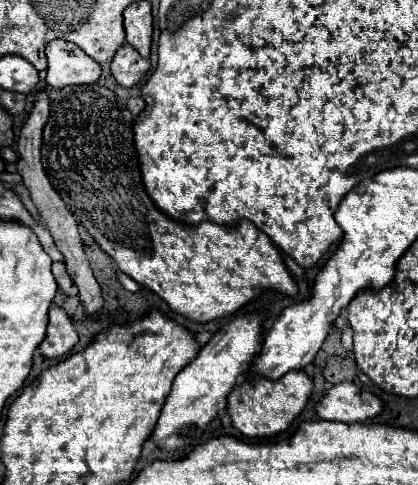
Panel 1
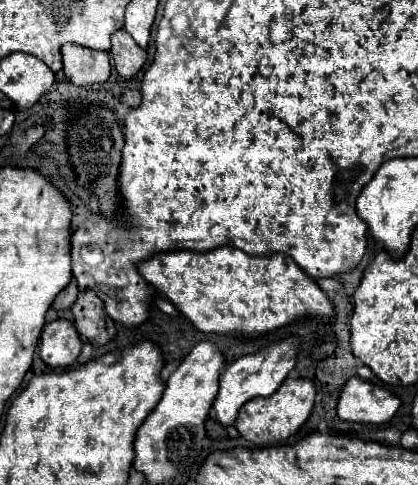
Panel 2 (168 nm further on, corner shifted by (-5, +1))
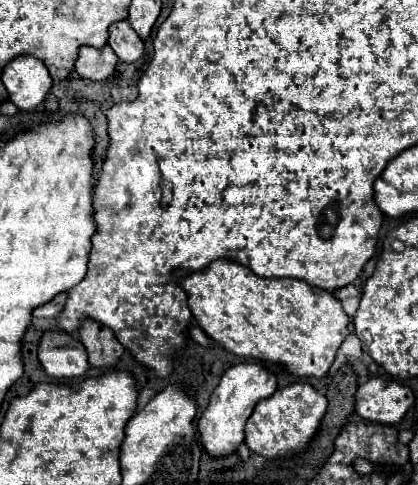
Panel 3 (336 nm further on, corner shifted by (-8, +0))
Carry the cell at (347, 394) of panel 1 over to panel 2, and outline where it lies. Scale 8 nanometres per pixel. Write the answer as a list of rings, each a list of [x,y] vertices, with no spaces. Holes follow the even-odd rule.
[[[349,378],[337,402],[337,416],[347,422],[383,424],[393,418],[399,404],[399,398],[387,388],[361,378]]]

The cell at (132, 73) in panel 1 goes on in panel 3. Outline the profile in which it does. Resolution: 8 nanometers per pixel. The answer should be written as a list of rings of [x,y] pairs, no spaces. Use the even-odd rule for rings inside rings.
[[[126,19],[116,21],[116,23],[110,25],[110,29],[108,29],[108,45],[126,63],[132,63],[132,61],[140,59],[142,53],[144,53],[142,39],[136,35],[136,31],[130,27],[130,23]]]

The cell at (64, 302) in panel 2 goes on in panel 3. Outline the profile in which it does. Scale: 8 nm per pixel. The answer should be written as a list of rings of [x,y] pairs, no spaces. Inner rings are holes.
[[[60,293],[60,295],[56,295],[52,301],[48,301],[46,305],[36,307],[32,315],[34,315],[34,317],[56,317],[56,315],[60,313],[64,301],[66,301],[66,293]]]

